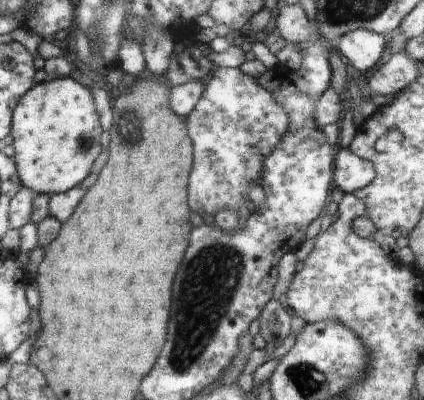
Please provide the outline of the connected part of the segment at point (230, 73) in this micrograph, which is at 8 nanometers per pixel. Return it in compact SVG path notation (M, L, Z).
M219 67L205 80L204 93L187 119L188 135L192 135L196 153L196 171L192 171L192 211L214 215L226 207L232 211L238 211L240 207L248 209L253 203L250 187L262 187L260 179L264 175L264 162L288 131L288 113L284 107L276 103L272 93L260 86L258 78L244 73L240 67Z

